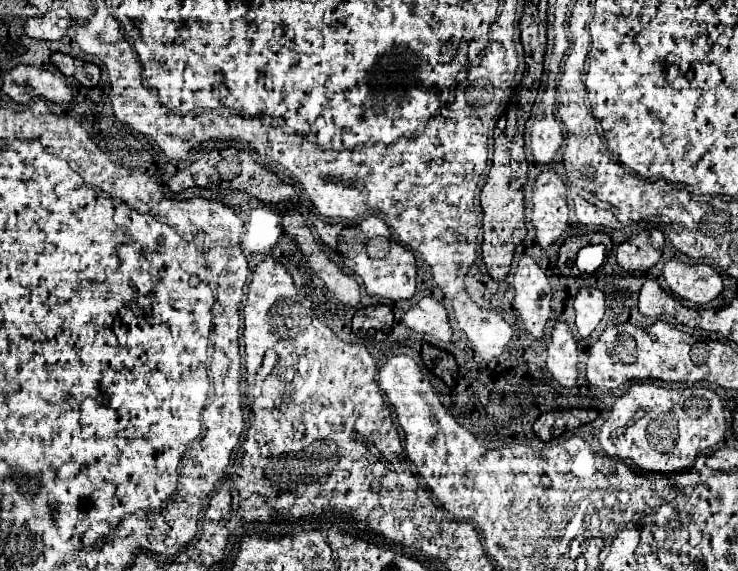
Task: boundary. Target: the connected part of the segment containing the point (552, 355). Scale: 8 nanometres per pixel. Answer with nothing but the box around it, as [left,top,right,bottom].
[546,322,578,386]

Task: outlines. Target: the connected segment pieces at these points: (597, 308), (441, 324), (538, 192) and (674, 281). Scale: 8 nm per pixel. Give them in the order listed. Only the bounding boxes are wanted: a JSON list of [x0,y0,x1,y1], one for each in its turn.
[[574,288,606,338],[404,298,450,340],[530,170,568,248],[662,258,722,306]]

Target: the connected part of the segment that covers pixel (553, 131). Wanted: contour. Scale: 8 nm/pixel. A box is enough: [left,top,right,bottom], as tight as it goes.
[530,112,562,162]

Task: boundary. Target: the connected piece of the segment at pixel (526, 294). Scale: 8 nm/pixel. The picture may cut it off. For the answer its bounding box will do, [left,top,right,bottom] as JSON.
[514,254,552,338]

